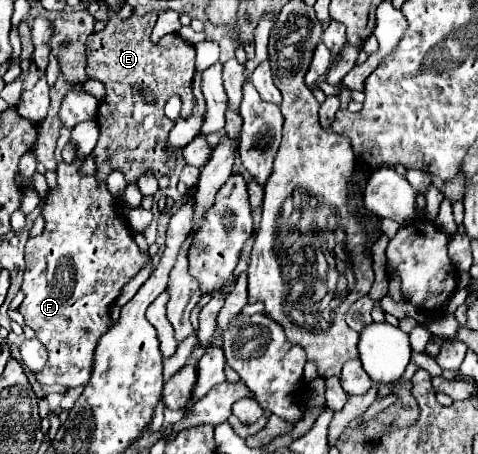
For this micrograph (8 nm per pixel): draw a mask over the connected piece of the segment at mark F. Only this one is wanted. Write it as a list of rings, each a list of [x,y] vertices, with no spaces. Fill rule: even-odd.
[[[74,160],[72,164],[60,162],[56,170],[58,186],[44,198],[44,232],[26,242],[26,270],[22,284],[22,292],[26,294],[26,298],[20,304],[18,312],[24,316],[26,326],[36,332],[36,338],[48,350],[48,362],[44,370],[36,374],[36,380],[46,386],[60,384],[64,388],[76,388],[84,386],[90,380],[96,344],[112,324],[110,306],[120,296],[124,284],[130,282],[150,262],[150,256],[140,252],[126,224],[122,222],[116,202],[110,196],[106,184],[100,184],[94,176],[82,176],[78,172],[80,166],[80,160]]]

